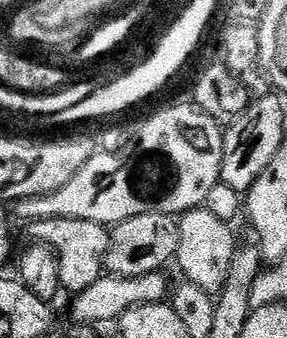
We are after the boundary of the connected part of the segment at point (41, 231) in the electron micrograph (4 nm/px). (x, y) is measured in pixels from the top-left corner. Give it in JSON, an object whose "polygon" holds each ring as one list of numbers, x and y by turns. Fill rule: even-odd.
{"polygon":[[52,218,33,223,33,241,50,247,58,268,58,284,63,291,71,290,77,296,103,277,110,230,100,222,79,218]]}

